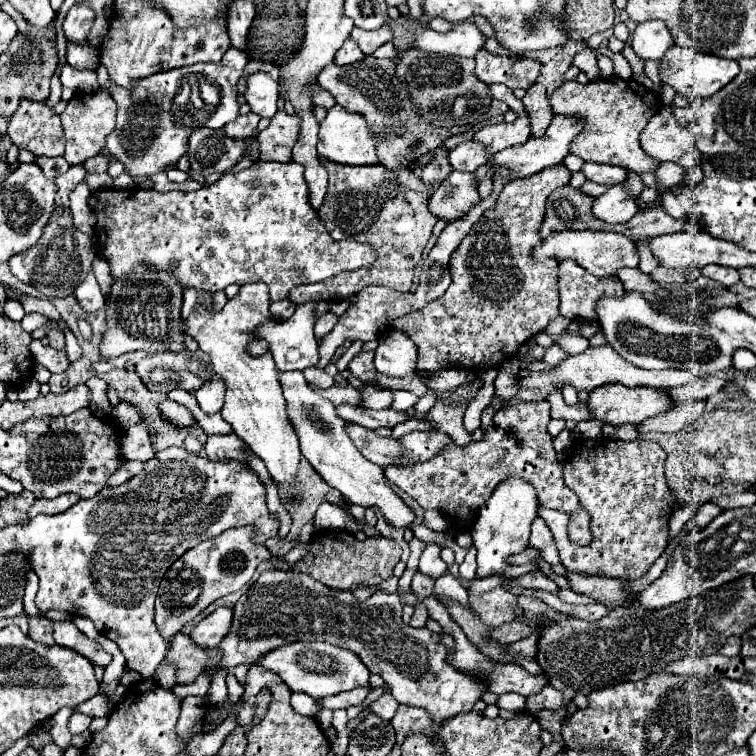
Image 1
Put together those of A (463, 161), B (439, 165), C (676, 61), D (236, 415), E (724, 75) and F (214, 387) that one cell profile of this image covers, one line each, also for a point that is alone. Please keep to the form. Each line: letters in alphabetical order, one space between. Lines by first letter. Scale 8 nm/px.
A
B
C E
D
F

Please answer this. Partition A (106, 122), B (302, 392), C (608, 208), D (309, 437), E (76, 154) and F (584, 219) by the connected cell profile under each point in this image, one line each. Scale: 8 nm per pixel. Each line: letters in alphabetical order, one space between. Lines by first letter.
A E
B D
C
F

